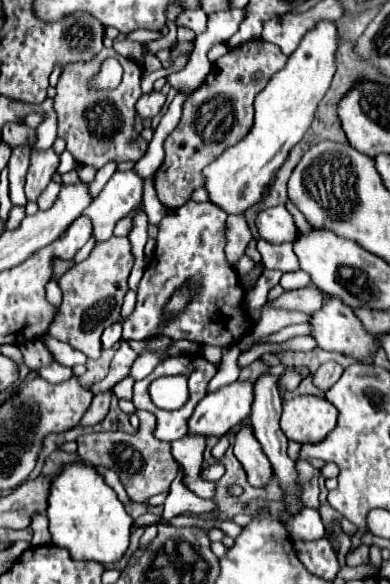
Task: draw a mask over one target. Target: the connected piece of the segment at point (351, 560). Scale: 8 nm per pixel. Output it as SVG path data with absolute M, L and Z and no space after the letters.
M358 545L358 549L350 549L350 551L346 553L346 563L348 563L348 565L368 563L368 545Z

